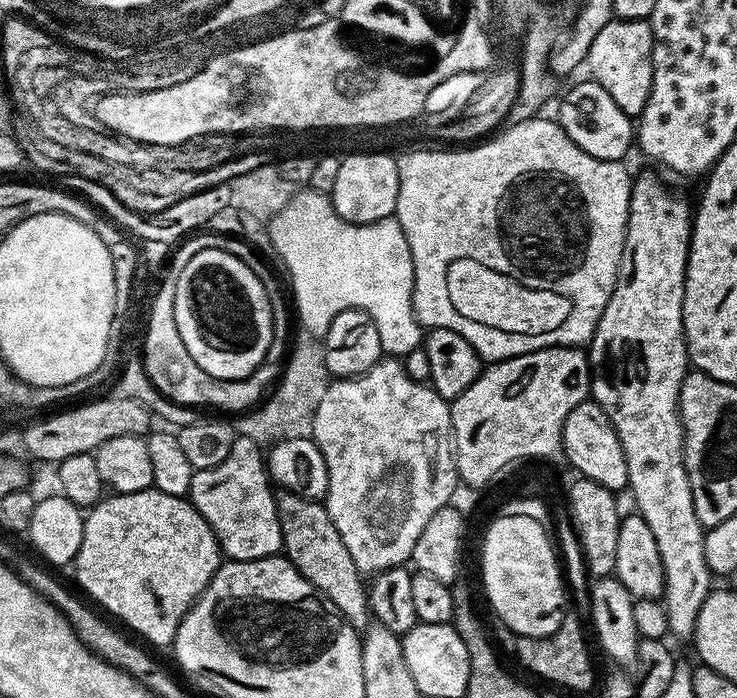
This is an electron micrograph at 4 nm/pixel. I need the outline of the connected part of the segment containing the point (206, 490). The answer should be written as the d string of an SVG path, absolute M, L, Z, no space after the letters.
M237 435L234 446L230 446L230 454L226 454L218 466L195 469L188 496L198 514L202 514L214 530L220 551L227 559L261 560L277 555L283 549L284 539L266 456L262 445L254 442L254 438Z

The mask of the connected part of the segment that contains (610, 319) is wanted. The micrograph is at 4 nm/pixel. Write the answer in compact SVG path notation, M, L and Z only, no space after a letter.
M644 172L641 176L637 175L633 179L620 273L616 279L610 302L606 302L606 310L602 310L602 318L598 322L596 332L592 335L590 347L586 352L590 365L591 399L602 406L602 410L610 418L610 422L622 442L622 450L626 458L626 470L628 471L628 488L630 493L632 492L633 498L636 499L635 511L642 518L646 518L646 526L650 526L650 530L654 533L654 542L658 542L658 554L662 554L662 570L664 571L662 603L666 610L668 630L673 637L675 635L691 637L695 633L698 610L702 610L702 602L708 597L708 593L713 587L712 580L714 581L714 573L706 566L706 554L704 553L706 529L698 522L698 514L694 514L694 498L690 490L690 478L686 474L686 466L684 465L684 427L680 421L680 387L690 371L688 344L684 341L684 279L688 269L688 243L692 240L693 219L694 212L690 204L688 208L687 202L678 193L671 192L654 173Z

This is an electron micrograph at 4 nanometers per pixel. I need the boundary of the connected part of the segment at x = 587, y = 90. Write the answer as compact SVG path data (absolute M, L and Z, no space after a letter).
M585 78L565 94L560 104L558 123L579 148L599 160L623 161L628 147L634 144L633 117L626 115L618 102L614 102L614 98L610 98L610 94L606 94L606 90L591 78Z

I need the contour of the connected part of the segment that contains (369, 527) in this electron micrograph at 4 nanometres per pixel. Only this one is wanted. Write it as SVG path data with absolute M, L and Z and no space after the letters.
M382 358L370 369L360 376L350 376L347 378L336 378L329 383L326 394L322 394L322 402L318 402L318 410L314 414L312 423L311 439L315 440L322 458L326 462L328 471L328 495L326 497L326 507L342 542L346 542L346 550L350 550L350 558L354 558L354 566L361 574L375 574L382 572L382 558L380 566L374 566L374 552L382 556L382 552L390 552L390 548L408 548L406 558L411 561L414 542L418 542L418 534L422 534L426 522L438 514L438 510L449 507L452 495L456 492L458 485L458 473L456 470L456 454L454 451L454 441L452 438L452 409L449 401L443 400L431 383L410 378L410 374L404 371L403 363L396 358Z

